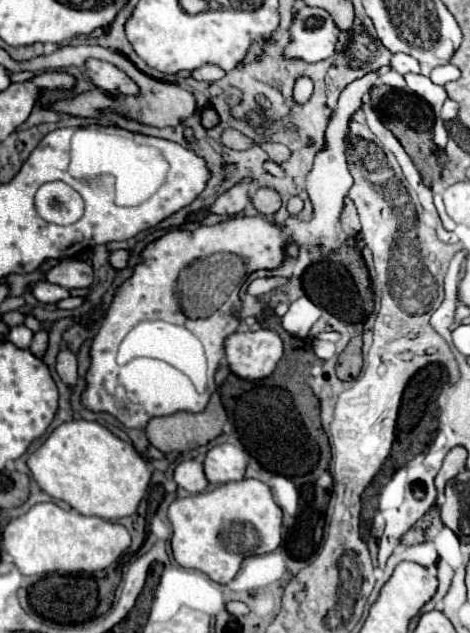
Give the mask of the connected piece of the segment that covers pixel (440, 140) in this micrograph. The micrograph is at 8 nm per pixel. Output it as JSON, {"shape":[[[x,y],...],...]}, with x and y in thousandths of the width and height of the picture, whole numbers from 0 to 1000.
{"shape":[[[926,191],[921,201],[921,218],[923,224],[934,234],[945,235],[949,232],[955,221],[955,213],[940,191]]]}

